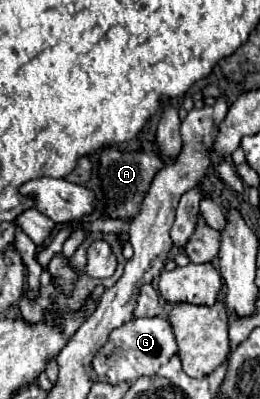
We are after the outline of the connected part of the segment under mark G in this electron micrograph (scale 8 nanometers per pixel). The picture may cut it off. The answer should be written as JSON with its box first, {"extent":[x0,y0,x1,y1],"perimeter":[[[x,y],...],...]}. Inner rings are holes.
{"extent":[93,317,177,383],"perimeter":[[[147,317],[147,319],[131,319],[121,329],[115,329],[109,335],[109,341],[97,351],[97,357],[93,359],[93,371],[97,373],[99,381],[119,383],[127,381],[133,383],[141,375],[153,375],[157,369],[169,361],[177,353],[177,343],[173,335],[173,327],[167,319],[161,317]]]}

